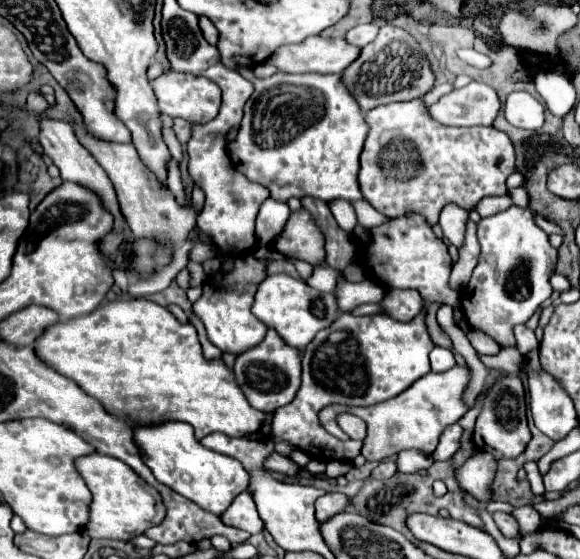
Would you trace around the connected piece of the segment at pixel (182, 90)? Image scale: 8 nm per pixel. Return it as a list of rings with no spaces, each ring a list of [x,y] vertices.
[[[164,72],[152,82],[154,94],[158,98],[160,112],[170,118],[184,118],[192,124],[206,124],[212,118],[216,118],[220,110],[220,88],[206,78],[194,76],[194,74],[182,74],[182,72]]]

